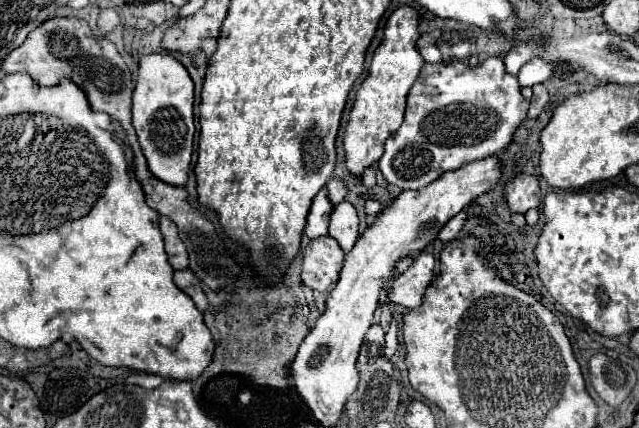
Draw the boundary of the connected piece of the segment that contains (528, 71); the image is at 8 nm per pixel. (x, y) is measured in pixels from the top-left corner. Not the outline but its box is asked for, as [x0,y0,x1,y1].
[519,56,569,86]

